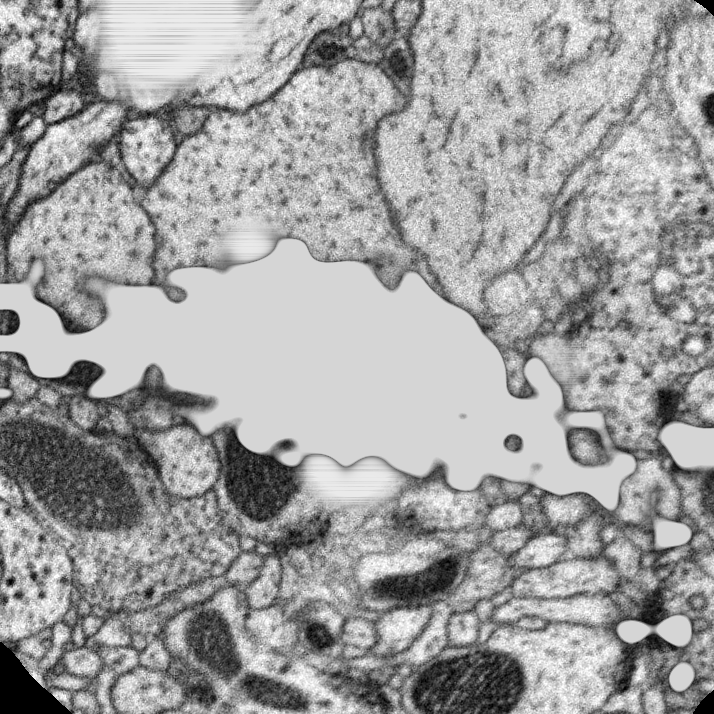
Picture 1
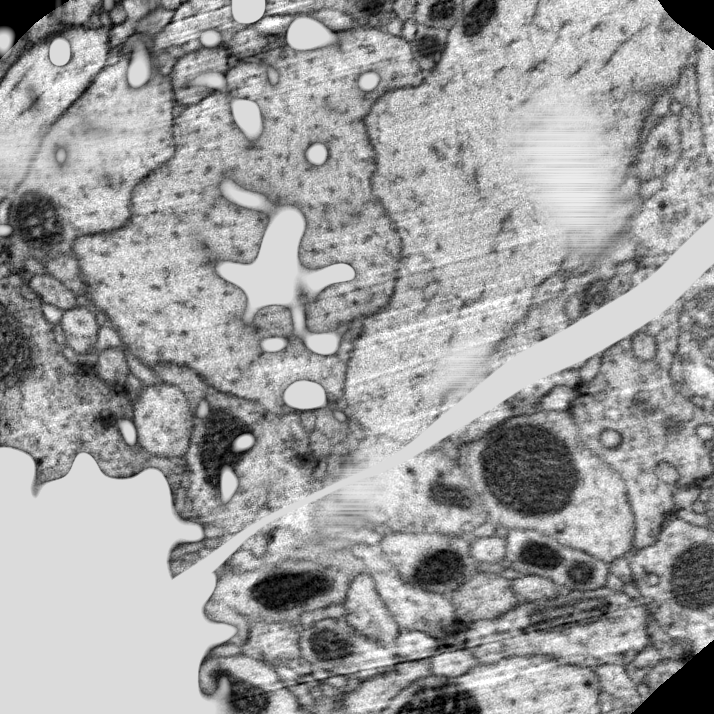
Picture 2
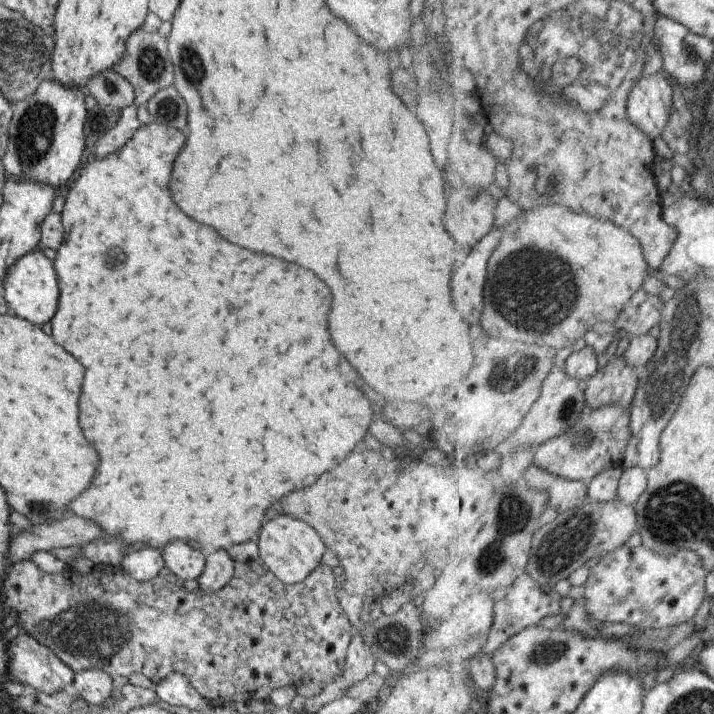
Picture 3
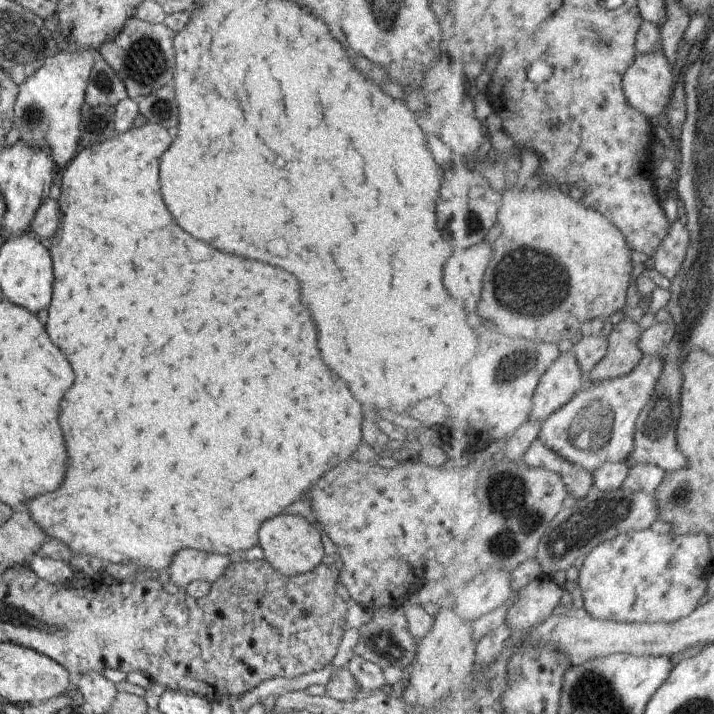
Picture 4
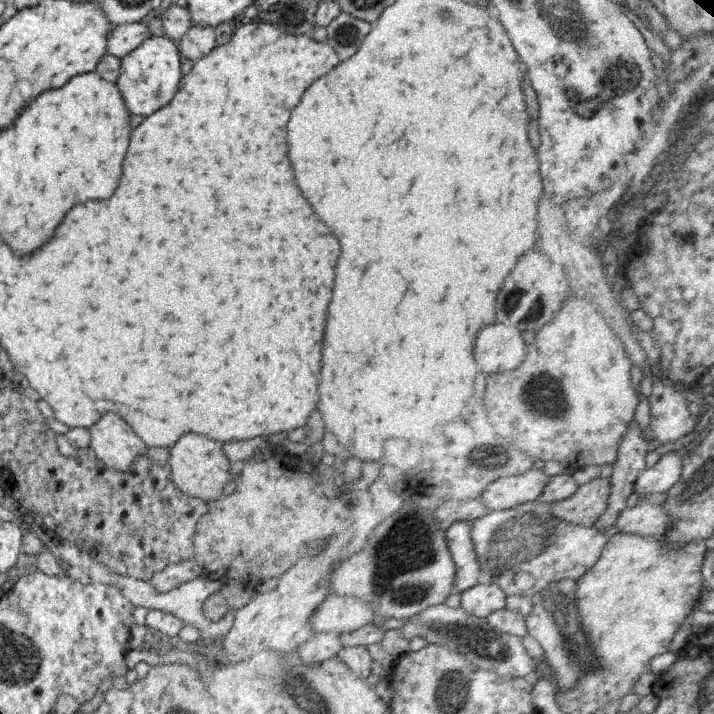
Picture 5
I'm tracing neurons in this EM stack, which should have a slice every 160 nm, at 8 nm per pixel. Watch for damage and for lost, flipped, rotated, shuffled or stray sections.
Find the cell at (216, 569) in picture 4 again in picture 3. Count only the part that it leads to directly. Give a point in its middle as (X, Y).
(185, 563)

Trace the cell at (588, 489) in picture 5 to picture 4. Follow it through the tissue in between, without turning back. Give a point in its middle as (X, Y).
(624, 354)

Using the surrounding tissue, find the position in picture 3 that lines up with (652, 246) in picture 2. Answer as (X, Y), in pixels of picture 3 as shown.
(476, 61)

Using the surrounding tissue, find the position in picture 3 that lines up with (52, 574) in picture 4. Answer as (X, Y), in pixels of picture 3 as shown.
(52, 574)

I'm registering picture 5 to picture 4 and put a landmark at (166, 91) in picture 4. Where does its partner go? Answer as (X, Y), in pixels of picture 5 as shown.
(368, 30)

